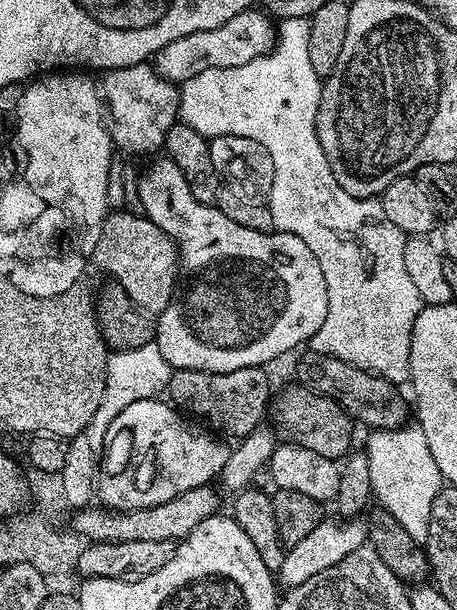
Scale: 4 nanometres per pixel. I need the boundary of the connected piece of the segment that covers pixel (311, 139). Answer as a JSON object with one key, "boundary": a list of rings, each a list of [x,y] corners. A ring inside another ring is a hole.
{"boundary":[[[307,18],[282,21],[277,28],[274,48],[264,56],[245,62],[245,66],[204,70],[182,81],[179,88],[179,120],[193,126],[193,130],[205,137],[237,134],[241,138],[253,138],[253,142],[261,142],[261,146],[269,150],[273,158],[269,207],[275,223],[274,231],[299,236],[301,242],[313,250],[313,258],[317,258],[321,274],[325,274],[329,310],[325,314],[325,322],[321,322],[321,330],[311,336],[310,351],[326,352],[328,356],[341,358],[354,368],[376,372],[381,378],[391,381],[392,385],[406,385],[411,379],[413,322],[425,306],[417,286],[413,286],[405,270],[403,247],[407,236],[393,226],[389,218],[385,218],[385,210],[378,198],[357,198],[353,194],[345,194],[345,190],[337,186],[333,170],[329,170],[329,158],[325,158],[325,150],[321,150],[315,129],[323,86],[309,62],[310,25]]]}

